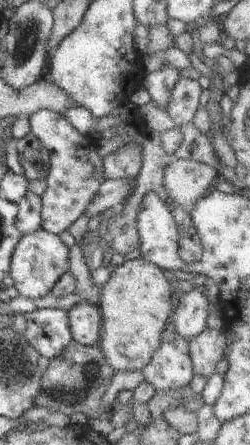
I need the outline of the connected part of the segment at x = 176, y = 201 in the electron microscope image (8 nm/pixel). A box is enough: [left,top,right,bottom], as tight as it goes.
[162,159,218,212]

